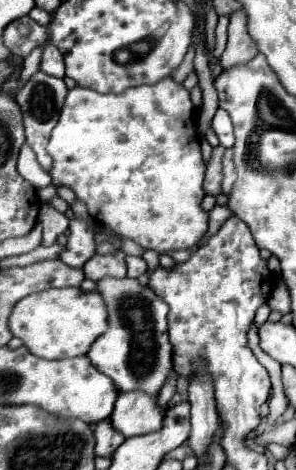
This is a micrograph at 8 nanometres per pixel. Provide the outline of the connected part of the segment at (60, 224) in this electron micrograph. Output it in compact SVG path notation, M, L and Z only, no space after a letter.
M47 203L43 205L43 209L39 213L39 223L43 225L43 245L53 245L57 241L57 237L61 233L65 233L69 227L69 219Z

